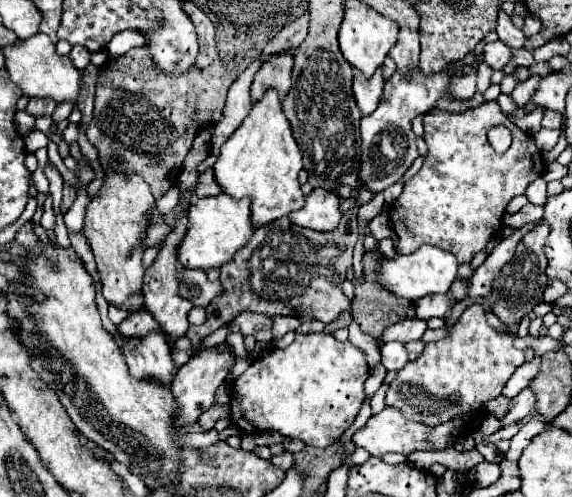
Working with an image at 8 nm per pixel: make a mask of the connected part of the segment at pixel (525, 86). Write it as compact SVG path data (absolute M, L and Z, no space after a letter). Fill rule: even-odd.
M532 77L532 79L528 79L528 81L524 81L524 83L518 83L516 87L514 87L514 91L512 91L512 101L516 103L516 107L524 107L528 101L530 101L530 97L532 97L532 91L534 91L534 87L538 87L538 81L540 81L542 77Z

